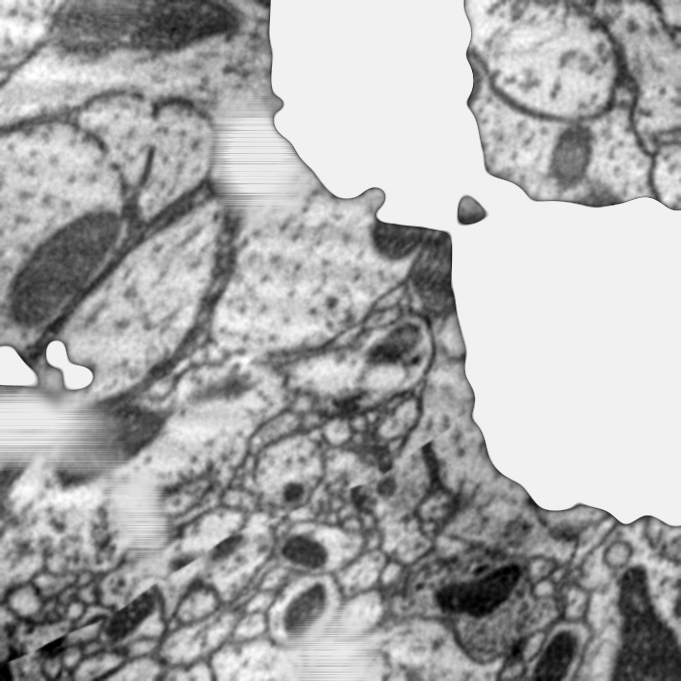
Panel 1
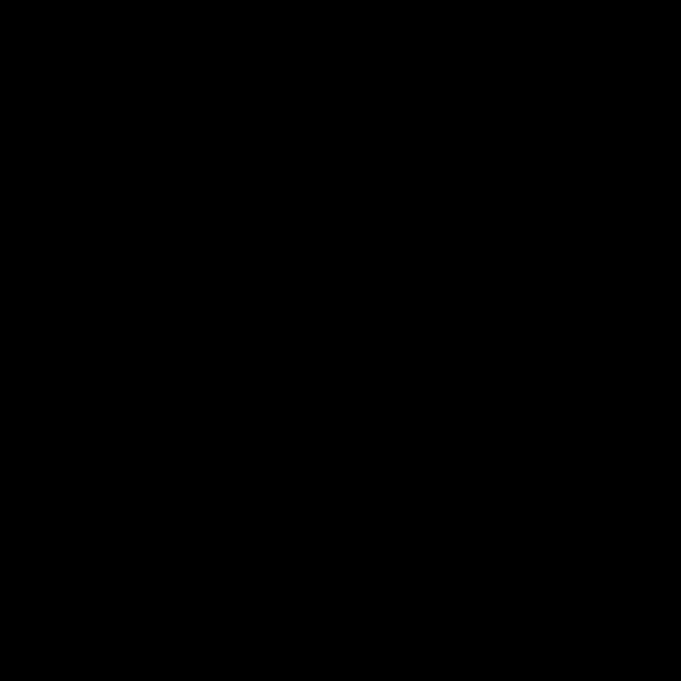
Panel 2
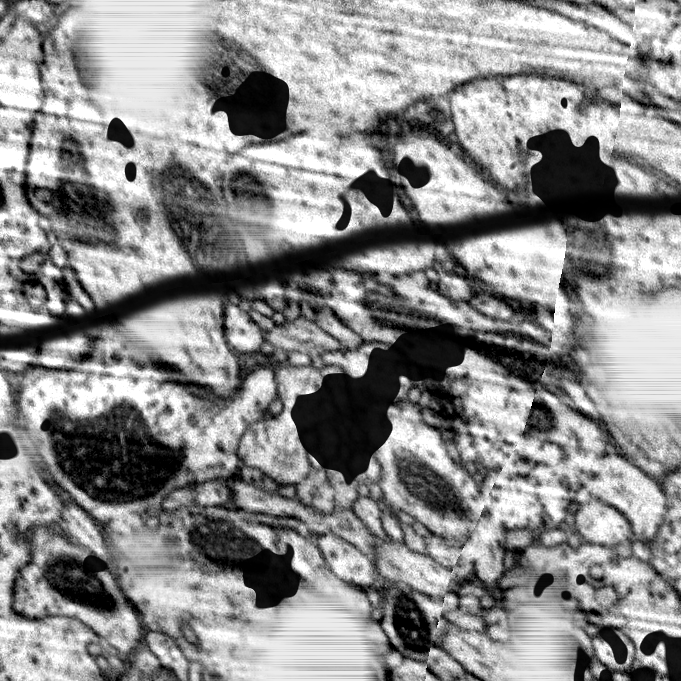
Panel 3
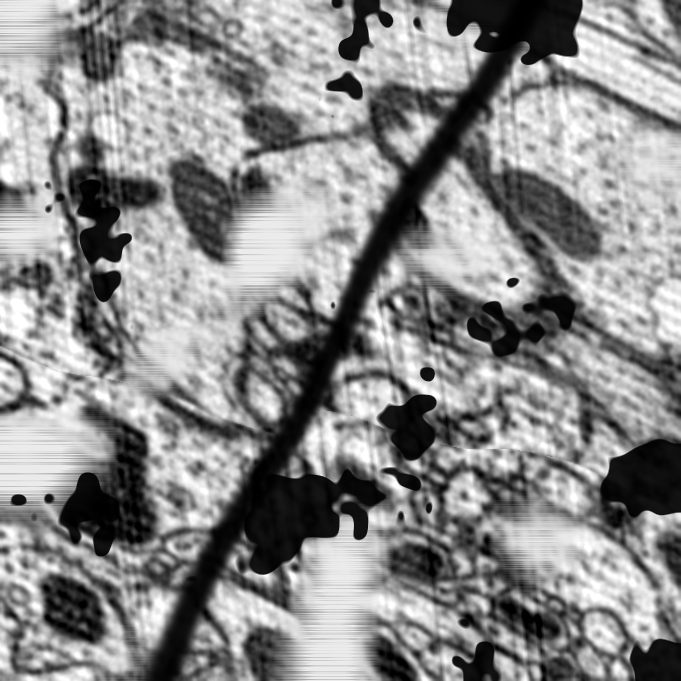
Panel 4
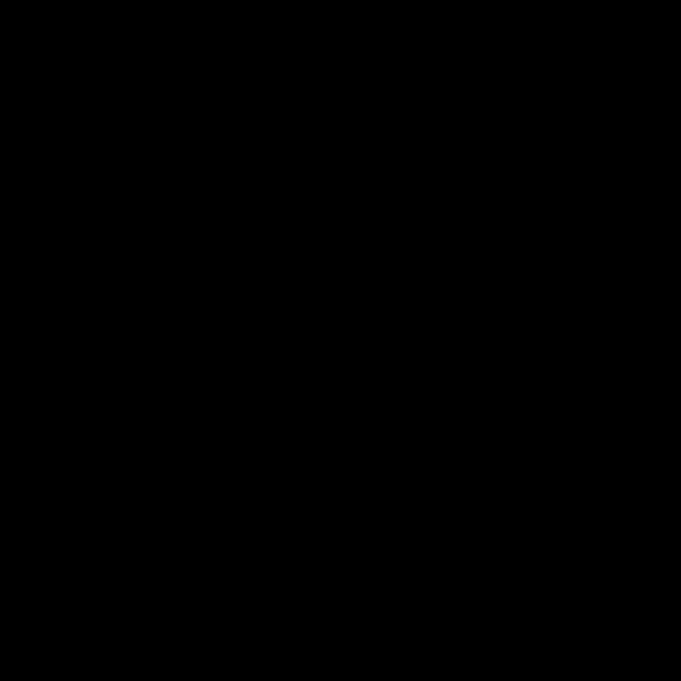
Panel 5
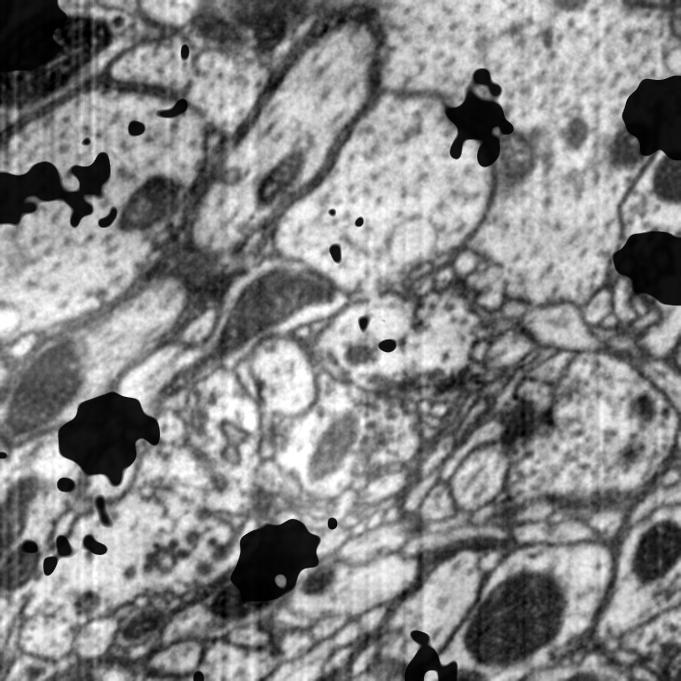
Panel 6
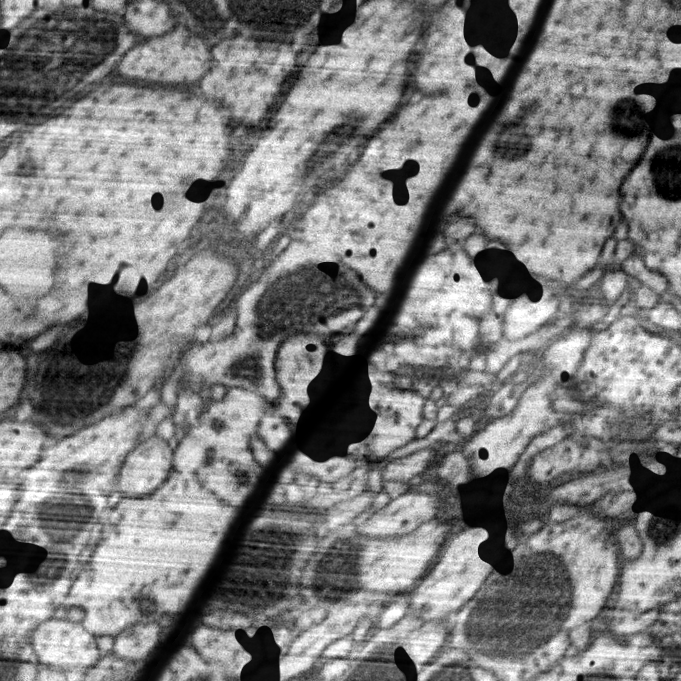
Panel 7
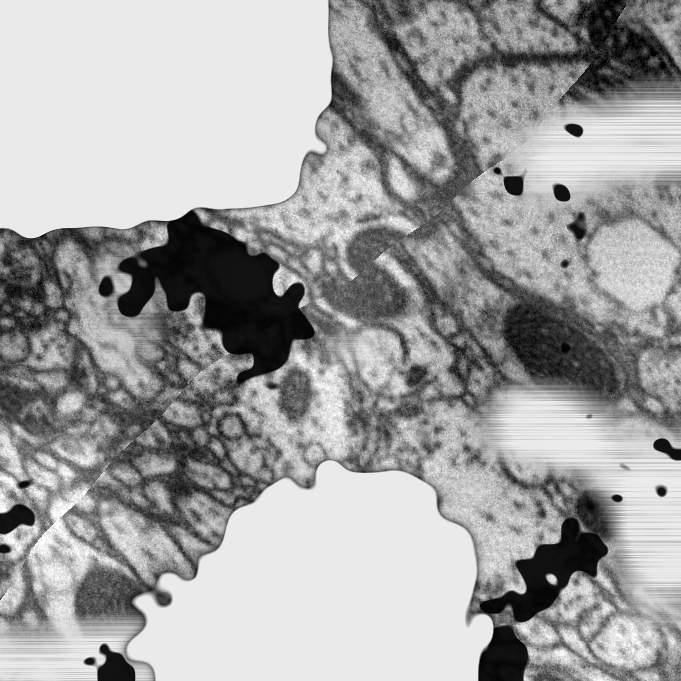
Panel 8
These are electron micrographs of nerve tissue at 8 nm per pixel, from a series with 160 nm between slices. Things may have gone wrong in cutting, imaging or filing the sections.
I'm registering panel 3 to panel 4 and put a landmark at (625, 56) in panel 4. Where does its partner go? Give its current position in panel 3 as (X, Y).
(637, 113)

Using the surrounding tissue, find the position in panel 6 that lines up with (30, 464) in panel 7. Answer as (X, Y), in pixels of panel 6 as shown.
(17, 456)

